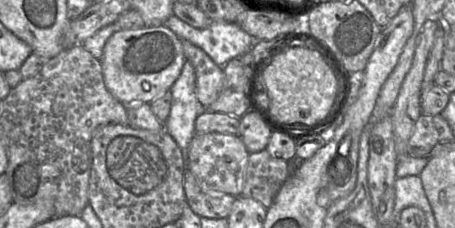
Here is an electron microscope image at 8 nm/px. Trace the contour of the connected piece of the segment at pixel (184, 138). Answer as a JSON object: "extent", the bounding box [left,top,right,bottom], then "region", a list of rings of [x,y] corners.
{"extent":[164,61,202,167],"region":[[[185,61],[181,74],[170,88],[172,103],[170,114],[164,122],[164,130],[181,148],[185,167],[188,147],[195,134],[195,119],[202,111],[196,96],[196,77],[192,64]]]}

